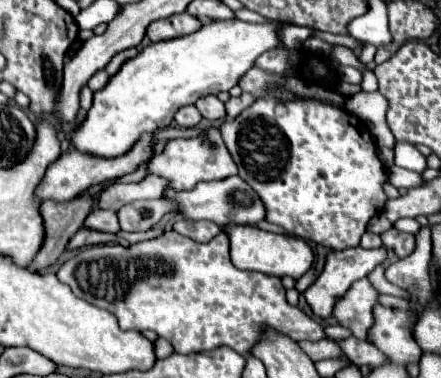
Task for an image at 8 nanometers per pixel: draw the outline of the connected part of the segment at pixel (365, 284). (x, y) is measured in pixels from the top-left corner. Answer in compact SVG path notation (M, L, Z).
M369 278L357 280L345 298L335 304L333 316L347 326L355 338L369 340L369 330L373 326L373 308L379 304L379 292L373 288Z

